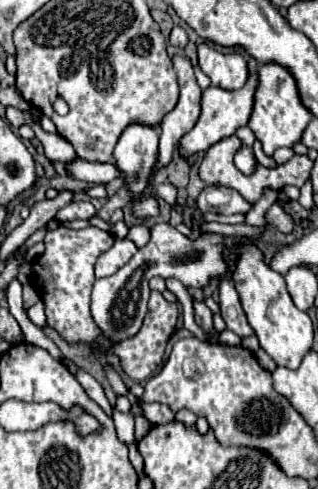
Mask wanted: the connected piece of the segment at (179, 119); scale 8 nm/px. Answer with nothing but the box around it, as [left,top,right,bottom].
[154,56,202,170]

